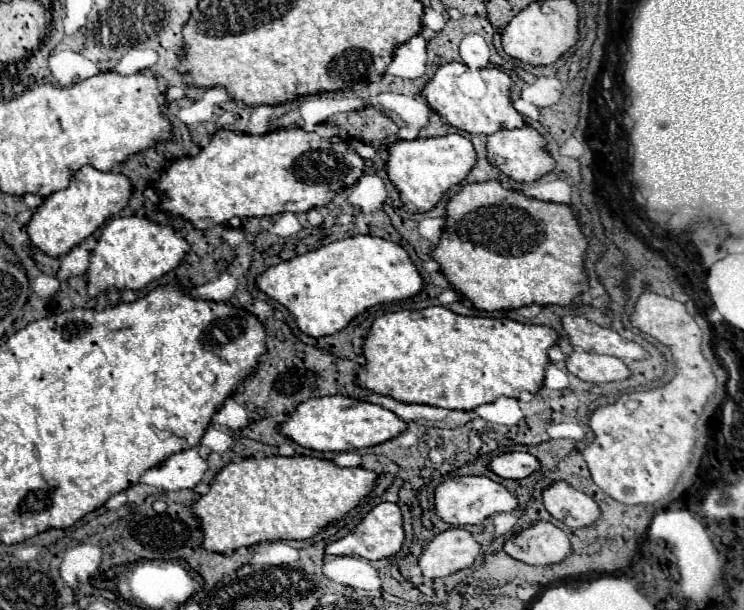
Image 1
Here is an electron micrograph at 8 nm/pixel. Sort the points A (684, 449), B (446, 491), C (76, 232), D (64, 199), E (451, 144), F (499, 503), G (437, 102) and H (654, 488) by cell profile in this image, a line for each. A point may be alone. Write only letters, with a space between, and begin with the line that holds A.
A H
B F
C D
E
G

